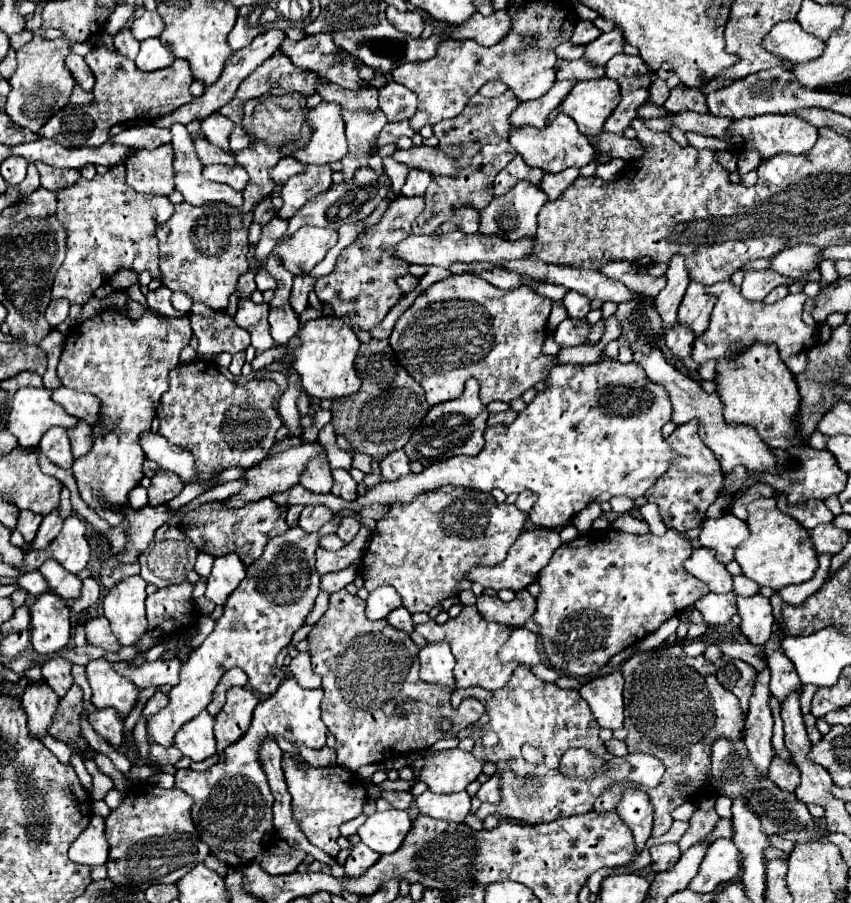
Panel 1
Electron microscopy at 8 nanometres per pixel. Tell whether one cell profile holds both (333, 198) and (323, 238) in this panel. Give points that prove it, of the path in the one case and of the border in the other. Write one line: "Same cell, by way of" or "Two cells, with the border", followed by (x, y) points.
Two cells, with the border (278, 244), (282, 244), (290, 235), (295, 234), (297, 230), (300, 230), (302, 227), (305, 226), (318, 226), (323, 228), (330, 228), (337, 231)

